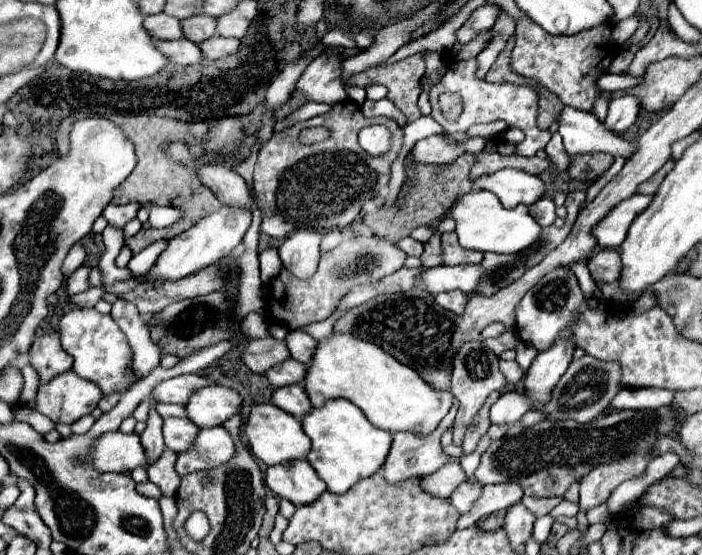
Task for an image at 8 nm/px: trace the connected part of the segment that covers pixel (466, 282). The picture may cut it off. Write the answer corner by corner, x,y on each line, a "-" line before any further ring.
439,265
439,267
425,269
419,285
431,295
453,291
453,289
471,293
479,283
479,275
483,275
483,271
479,271
477,265
457,265
457,267

